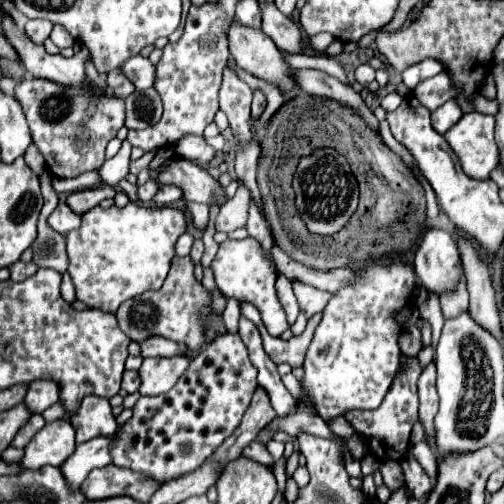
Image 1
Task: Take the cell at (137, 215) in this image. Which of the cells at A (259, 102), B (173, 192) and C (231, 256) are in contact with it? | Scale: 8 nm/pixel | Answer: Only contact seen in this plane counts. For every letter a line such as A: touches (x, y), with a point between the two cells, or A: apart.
A: apart
B: touches (161, 206)
C: apart

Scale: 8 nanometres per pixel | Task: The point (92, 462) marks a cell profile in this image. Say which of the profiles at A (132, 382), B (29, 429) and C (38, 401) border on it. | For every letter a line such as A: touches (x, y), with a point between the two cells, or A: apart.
A: apart
B: apart
C: apart

